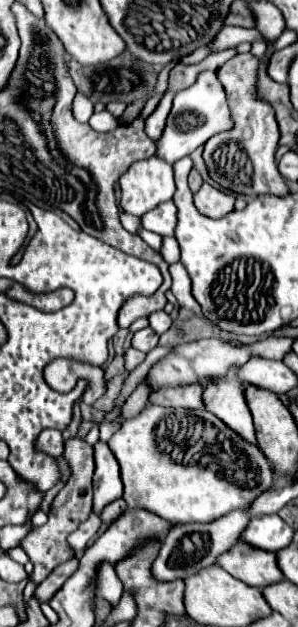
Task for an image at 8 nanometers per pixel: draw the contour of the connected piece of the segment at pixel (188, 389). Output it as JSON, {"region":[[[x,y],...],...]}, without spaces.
{"region":[[[199,384],[191,386],[177,386],[177,388],[161,388],[151,394],[151,402],[159,406],[173,406],[173,408],[189,408],[189,410],[205,410],[203,406],[203,388]]]}

